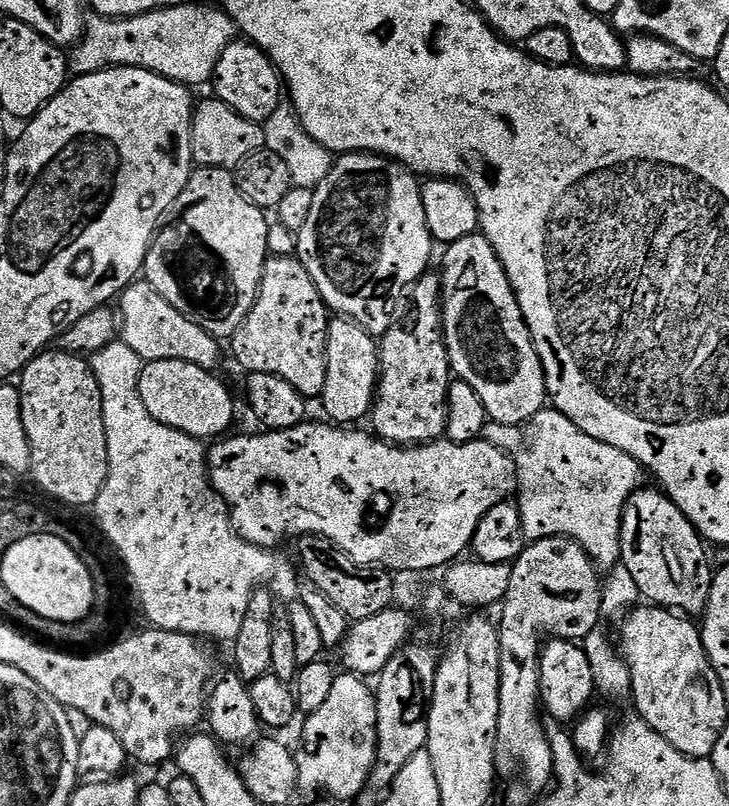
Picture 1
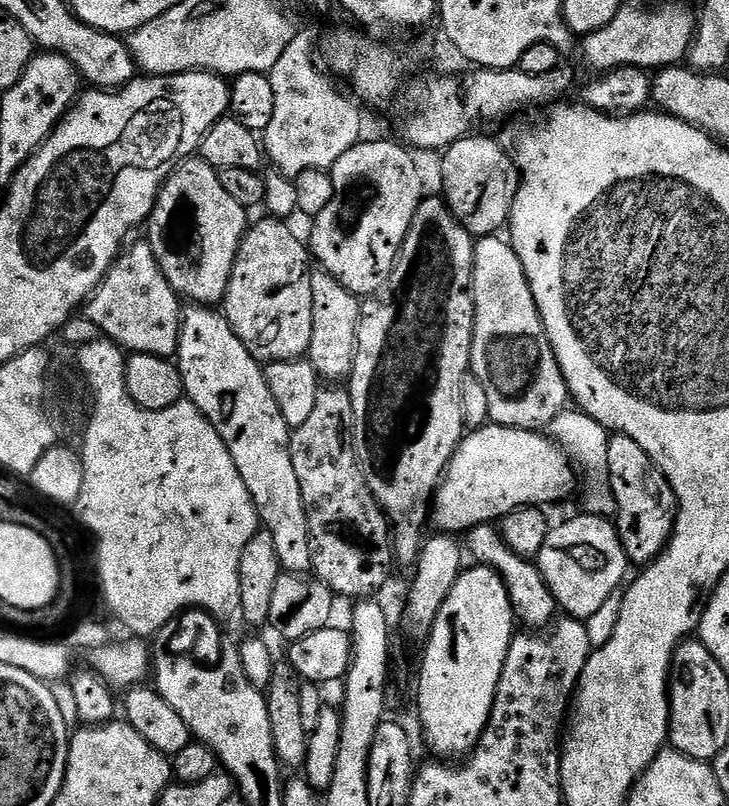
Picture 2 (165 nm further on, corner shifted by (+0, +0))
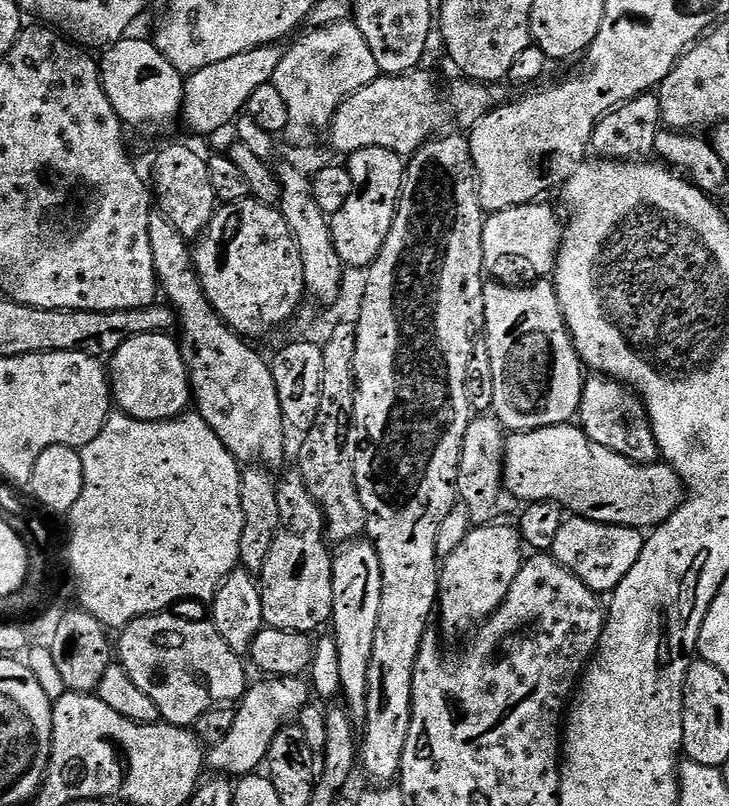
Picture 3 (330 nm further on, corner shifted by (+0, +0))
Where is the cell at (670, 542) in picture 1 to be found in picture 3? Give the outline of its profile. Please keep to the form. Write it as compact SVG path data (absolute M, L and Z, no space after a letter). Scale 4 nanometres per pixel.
M589 375L584 381L578 424L592 439L592 443L606 446L606 450L614 450L636 464L657 463L660 447L654 438L648 408L627 384L622 384L610 376Z

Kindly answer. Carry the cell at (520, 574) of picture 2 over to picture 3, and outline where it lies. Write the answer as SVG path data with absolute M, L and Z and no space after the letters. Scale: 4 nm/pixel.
M480 414L468 421L466 438L462 442L462 454L458 462L456 495L469 514L472 526L484 528L488 524L503 521L517 507L518 501L504 486L504 446L506 432L499 420L488 414Z

